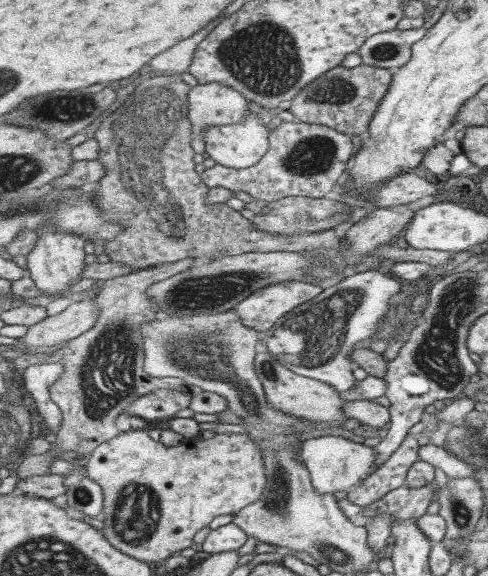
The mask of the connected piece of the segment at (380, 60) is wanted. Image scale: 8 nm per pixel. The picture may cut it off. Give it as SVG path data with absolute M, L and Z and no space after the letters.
M429 28L393 30L372 37L359 51L364 65L391 70L403 69L414 56L414 46L427 37Z

